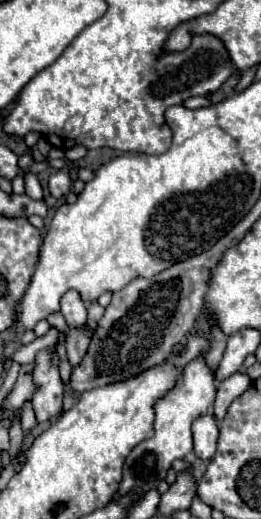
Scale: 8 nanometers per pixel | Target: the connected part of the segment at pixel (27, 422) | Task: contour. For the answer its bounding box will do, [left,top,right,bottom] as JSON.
[21,401,35,431]

